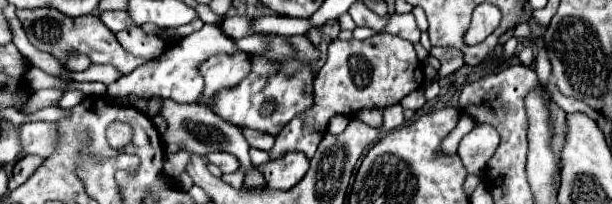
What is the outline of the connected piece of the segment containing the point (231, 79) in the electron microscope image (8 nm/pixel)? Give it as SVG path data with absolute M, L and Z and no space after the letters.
M245 52L211 56L201 64L201 74L205 78L205 98L211 98L215 92L235 86L249 74L249 56Z

